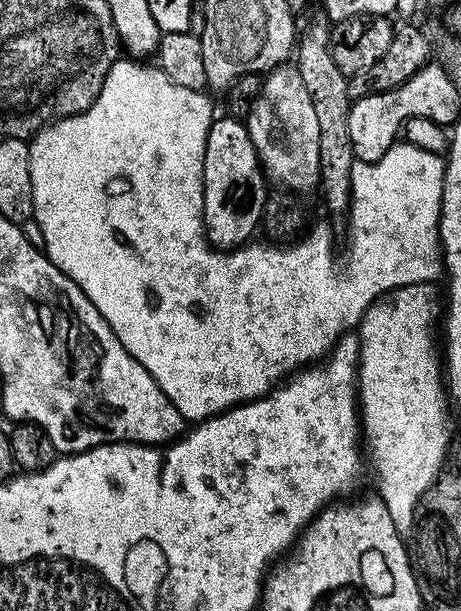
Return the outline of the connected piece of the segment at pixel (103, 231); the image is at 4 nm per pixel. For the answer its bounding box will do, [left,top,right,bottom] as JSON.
[28,57,445,421]

